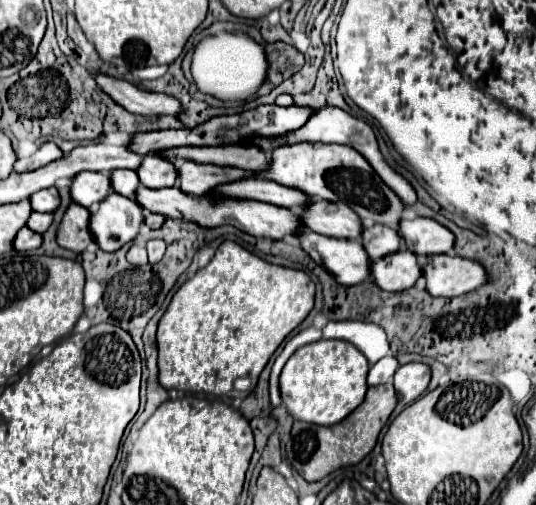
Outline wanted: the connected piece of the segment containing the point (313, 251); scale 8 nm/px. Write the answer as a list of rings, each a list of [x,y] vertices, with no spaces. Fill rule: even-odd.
[[[310,229],[298,235],[302,249],[340,285],[352,287],[370,277],[370,257],[358,239],[330,239]]]

